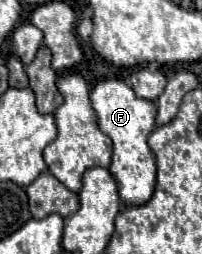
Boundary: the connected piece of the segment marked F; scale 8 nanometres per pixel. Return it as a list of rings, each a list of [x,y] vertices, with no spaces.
[[[103,80],[91,92],[91,104],[97,112],[99,128],[113,140],[113,162],[111,174],[119,184],[119,196],[127,206],[145,204],[155,190],[157,164],[155,154],[151,152],[147,138],[155,130],[157,106],[151,100],[135,96],[133,88],[129,88],[121,80]]]

